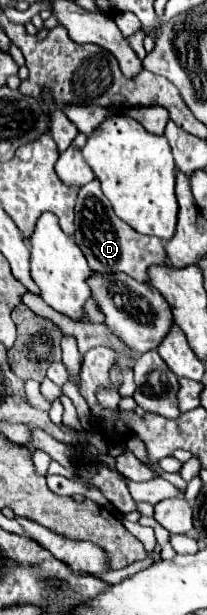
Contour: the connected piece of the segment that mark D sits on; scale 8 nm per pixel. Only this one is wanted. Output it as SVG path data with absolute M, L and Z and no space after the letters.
M92 180L90 184L82 186L76 200L76 234L74 240L84 252L88 264L96 272L126 272L128 276L136 280L148 280L146 268L152 264L166 262L166 252L156 236L144 236L136 234L132 226L128 226L124 220L120 220L108 198L100 190L100 182Z

